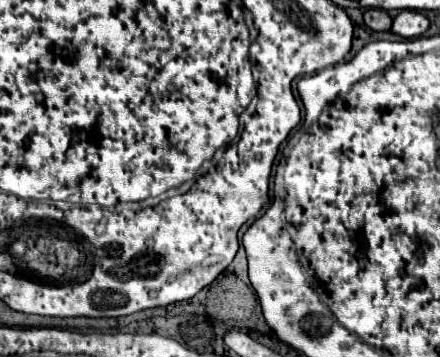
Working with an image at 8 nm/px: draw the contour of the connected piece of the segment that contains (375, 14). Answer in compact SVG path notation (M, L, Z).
M367 9L365 11L365 25L373 31L389 31L391 29L391 17L381 9Z

